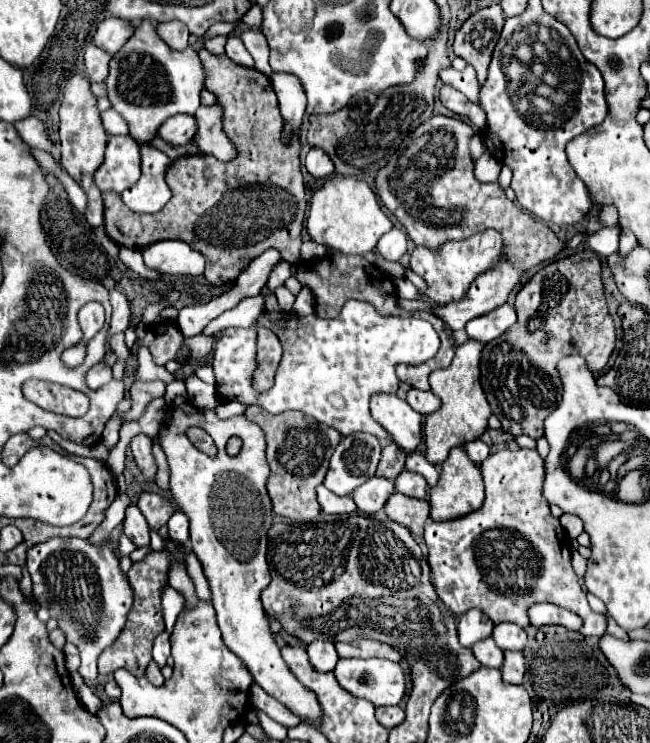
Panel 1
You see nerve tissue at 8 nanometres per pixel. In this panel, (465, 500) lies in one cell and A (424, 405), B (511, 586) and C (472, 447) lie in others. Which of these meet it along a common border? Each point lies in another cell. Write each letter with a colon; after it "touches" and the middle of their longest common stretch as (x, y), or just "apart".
A: apart
B: touches (470, 512)
C: touches (469, 456)

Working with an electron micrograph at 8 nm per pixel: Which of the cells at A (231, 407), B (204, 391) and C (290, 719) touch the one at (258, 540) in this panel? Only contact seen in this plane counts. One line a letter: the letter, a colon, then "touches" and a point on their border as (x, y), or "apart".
A: touches (227, 417)
B: touches (207, 407)
C: touches (278, 701)

